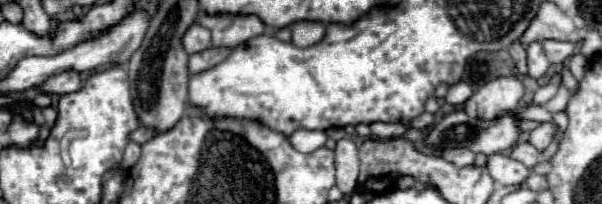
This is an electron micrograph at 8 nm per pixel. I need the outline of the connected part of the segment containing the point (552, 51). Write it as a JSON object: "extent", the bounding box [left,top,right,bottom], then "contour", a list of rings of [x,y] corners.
{"extent":[542,40,574,64],"contour":[[[544,40],[542,42],[544,52],[552,64],[562,64],[570,56],[574,56],[574,44],[572,42],[558,42],[558,40]]]}

